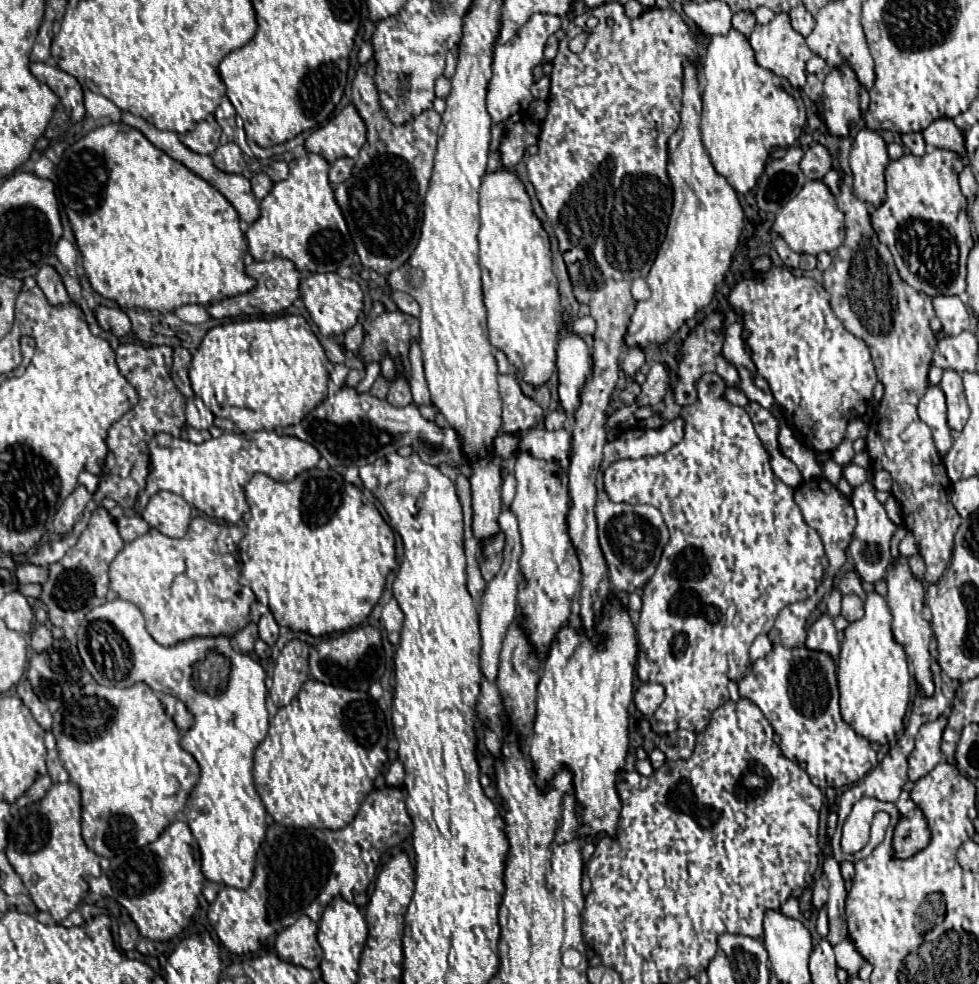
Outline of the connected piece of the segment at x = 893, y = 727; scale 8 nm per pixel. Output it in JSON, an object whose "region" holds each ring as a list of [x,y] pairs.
{"region":[[[877,592],[867,594],[865,616],[857,622],[851,622],[845,630],[837,664],[837,680],[841,716],[857,736],[871,740],[871,744],[885,746],[897,736],[897,732],[903,730],[911,676],[903,646],[893,640],[889,606]]]}

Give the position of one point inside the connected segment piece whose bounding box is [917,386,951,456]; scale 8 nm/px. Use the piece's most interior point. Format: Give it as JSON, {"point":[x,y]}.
{"point":[932,409]}

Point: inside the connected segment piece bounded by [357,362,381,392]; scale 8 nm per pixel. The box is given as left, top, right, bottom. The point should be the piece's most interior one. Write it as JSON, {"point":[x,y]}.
{"point":[372,371]}

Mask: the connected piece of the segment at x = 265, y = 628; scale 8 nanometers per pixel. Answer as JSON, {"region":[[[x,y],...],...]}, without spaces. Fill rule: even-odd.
{"region":[[[271,612],[263,614],[261,620],[259,620],[259,638],[263,642],[267,642],[269,646],[273,646],[277,642],[277,638],[279,638],[279,626],[277,626]]]}

